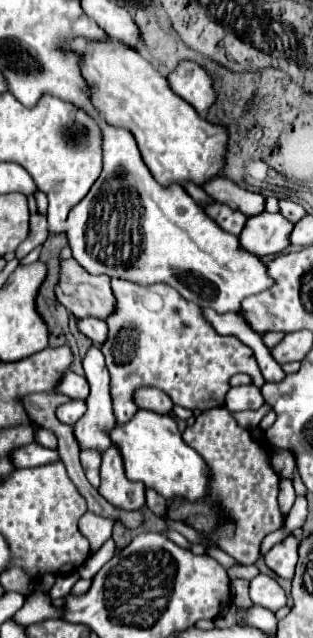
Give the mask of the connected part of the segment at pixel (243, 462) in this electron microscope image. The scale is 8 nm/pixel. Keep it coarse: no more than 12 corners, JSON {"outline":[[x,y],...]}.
{"outline":[[213,408],[183,440],[211,468],[211,494],[233,518],[217,544],[255,564],[283,526],[269,452]]}

